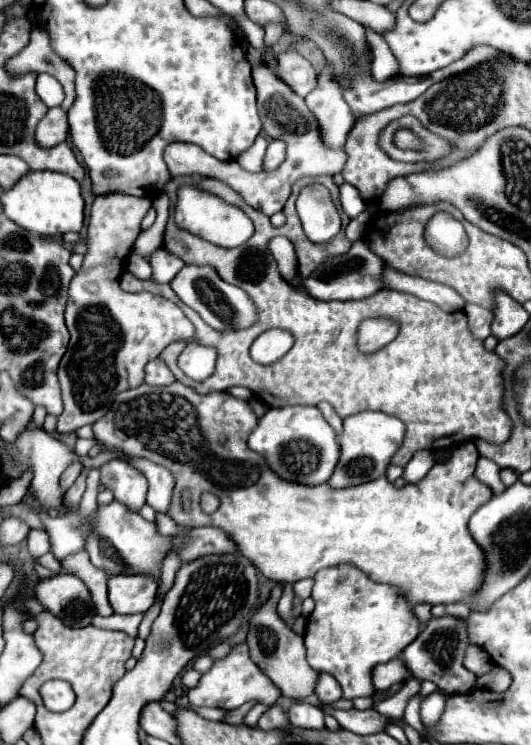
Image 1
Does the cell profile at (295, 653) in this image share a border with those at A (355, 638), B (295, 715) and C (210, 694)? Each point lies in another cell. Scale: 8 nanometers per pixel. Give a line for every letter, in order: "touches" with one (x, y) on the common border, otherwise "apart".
A: touches (306, 659)
B: touches (300, 700)
C: touches (263, 671)

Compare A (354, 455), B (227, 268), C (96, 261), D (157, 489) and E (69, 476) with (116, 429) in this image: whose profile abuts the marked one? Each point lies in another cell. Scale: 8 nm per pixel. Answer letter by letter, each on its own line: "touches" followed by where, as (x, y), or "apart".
A: touches (353, 485)
B: touches (196, 391)
C: touches (114, 401)
D: touches (155, 463)
E: apart

